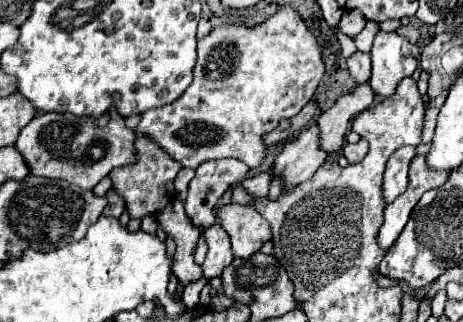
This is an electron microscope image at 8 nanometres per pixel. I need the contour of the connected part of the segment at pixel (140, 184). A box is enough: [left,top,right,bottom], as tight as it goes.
[111,137,181,217]

